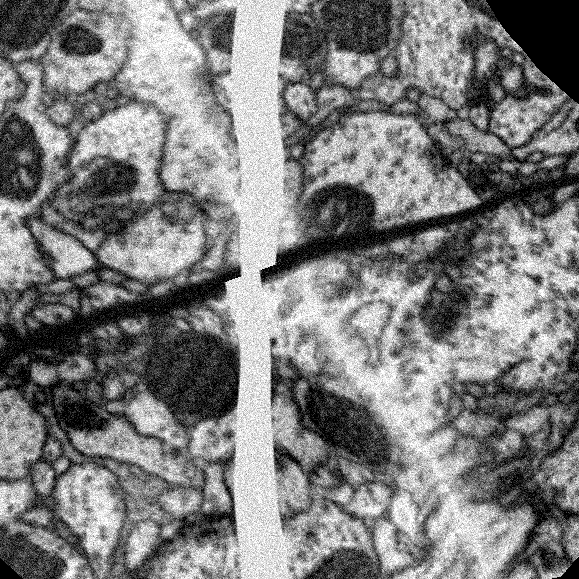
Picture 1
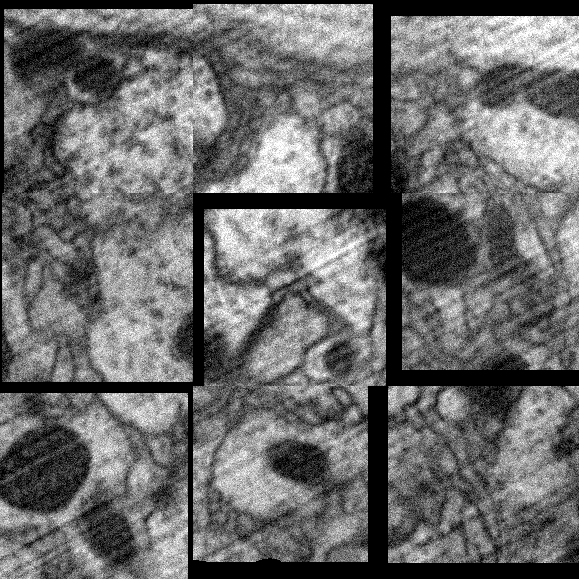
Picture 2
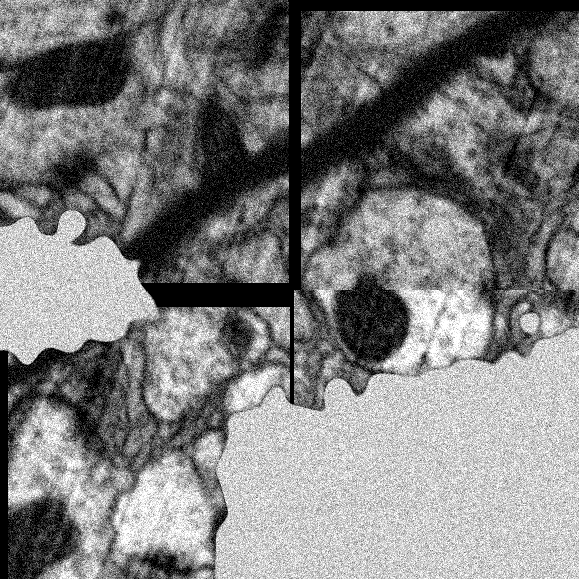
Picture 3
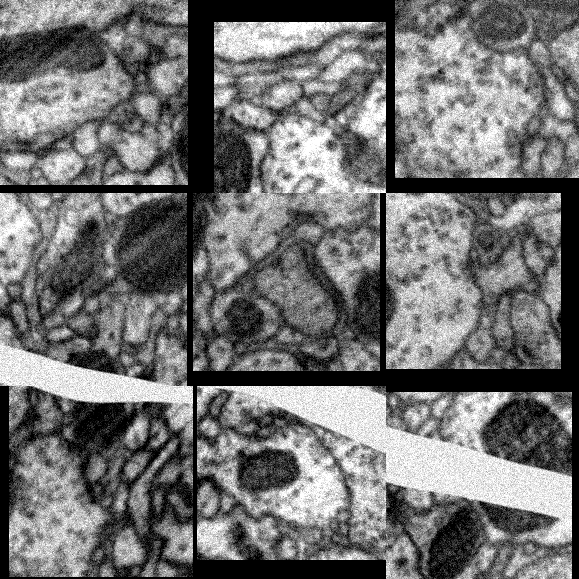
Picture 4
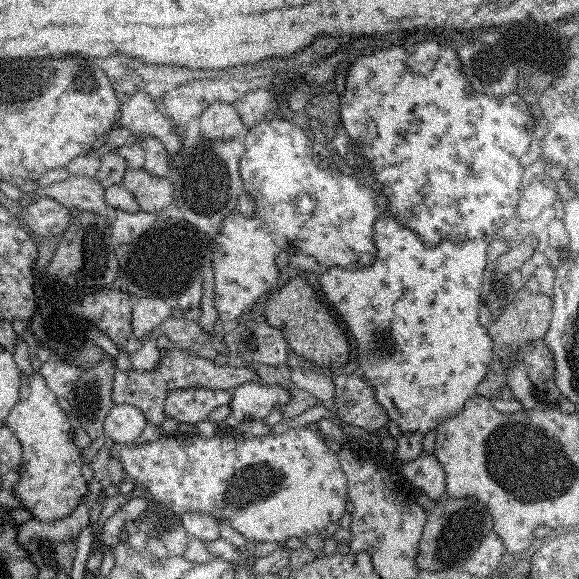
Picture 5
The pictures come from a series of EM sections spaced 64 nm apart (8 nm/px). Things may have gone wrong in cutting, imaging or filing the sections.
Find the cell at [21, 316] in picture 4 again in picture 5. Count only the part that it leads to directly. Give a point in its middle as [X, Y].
[22, 356]

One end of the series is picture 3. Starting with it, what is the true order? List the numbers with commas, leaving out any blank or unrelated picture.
3, 1, 4, 2, 5

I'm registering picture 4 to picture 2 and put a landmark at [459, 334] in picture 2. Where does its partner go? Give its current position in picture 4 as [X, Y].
[131, 339]

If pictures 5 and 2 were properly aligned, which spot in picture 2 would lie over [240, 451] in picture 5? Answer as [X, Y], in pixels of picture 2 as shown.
[320, 433]

